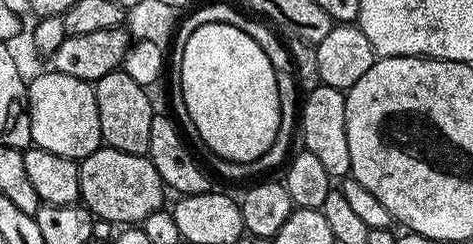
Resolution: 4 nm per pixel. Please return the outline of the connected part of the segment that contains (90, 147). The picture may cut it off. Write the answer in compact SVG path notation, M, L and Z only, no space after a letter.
M59 72L37 77L35 81L28 91L32 145L77 160L83 160L100 149L102 139L98 128L98 112L94 108L93 83Z

